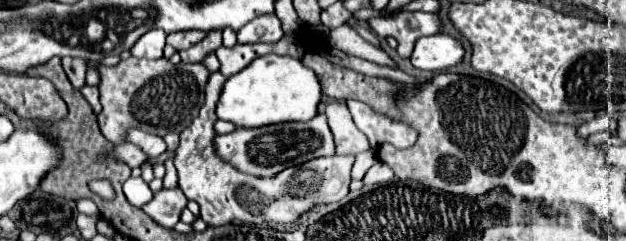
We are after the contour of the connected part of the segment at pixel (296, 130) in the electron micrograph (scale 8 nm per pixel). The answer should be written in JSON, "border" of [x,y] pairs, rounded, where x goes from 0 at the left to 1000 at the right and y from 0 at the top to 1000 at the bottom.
{"border":[[[506,473],[494,506],[458,506],[446,523],[417,523],[407,539],[375,539],[369,556],[343,573],[347,639],[369,672],[385,714],[404,722],[404,730],[439,730],[442,714],[468,689],[484,680],[490,664],[510,656],[510,647],[532,647],[535,639],[535,589],[529,573],[529,539],[522,523],[522,481]]]}

